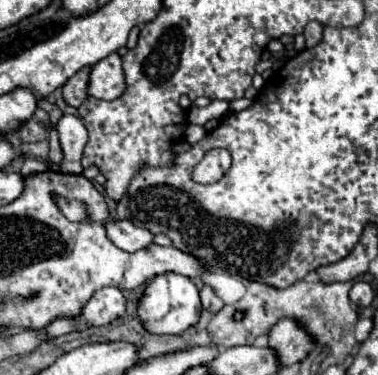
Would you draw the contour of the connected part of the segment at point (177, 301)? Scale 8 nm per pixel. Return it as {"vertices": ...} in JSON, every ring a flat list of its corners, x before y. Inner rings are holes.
{"vertices":[[172,272,152,278,138,304,140,322,152,334,182,334,186,328,198,322,200,314,202,314,202,302,198,296,198,288,192,284,190,278]]}

